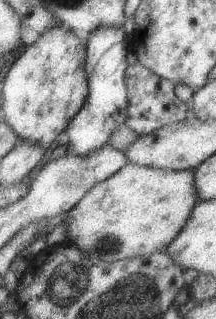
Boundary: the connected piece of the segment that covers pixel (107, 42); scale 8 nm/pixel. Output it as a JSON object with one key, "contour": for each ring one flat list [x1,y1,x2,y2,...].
{"contour":[[101,26,89,34,86,41,85,63,89,92,83,108,79,109,66,128,69,135,68,151,87,156,92,151,109,144,109,136,125,124,129,110,125,82,128,50,129,36,123,30,123,26,121,28]]}

